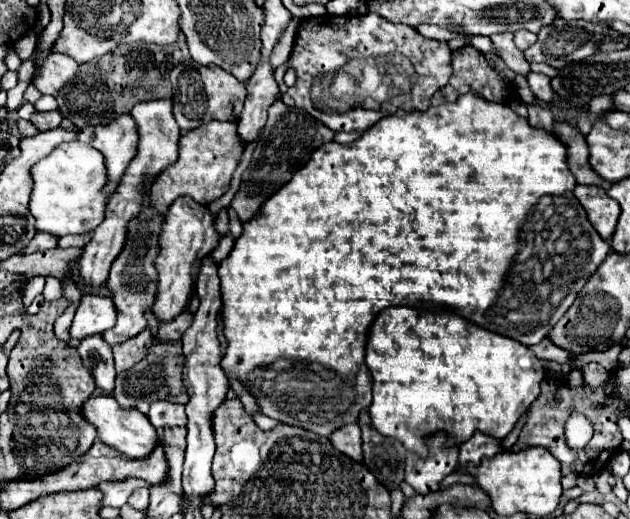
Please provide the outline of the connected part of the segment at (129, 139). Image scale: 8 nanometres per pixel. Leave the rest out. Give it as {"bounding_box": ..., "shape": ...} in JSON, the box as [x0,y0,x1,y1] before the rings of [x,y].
{"bounding_box":[78,113,138,197],"shape":[[[128,113],[120,115],[116,121],[110,121],[108,125],[96,125],[80,131],[78,139],[96,147],[104,155],[108,181],[102,193],[106,197],[114,193],[126,165],[134,157],[134,145],[138,141],[136,137],[138,133],[134,129],[134,119]]]}

